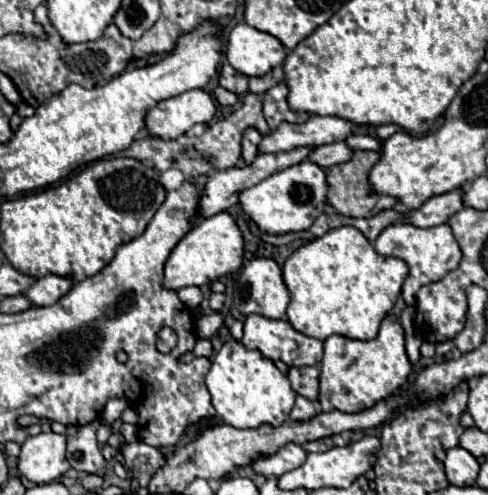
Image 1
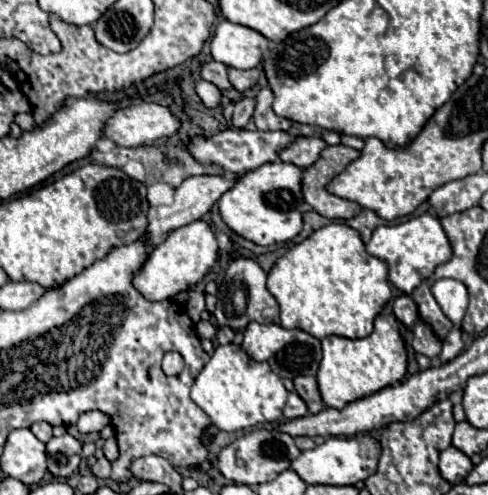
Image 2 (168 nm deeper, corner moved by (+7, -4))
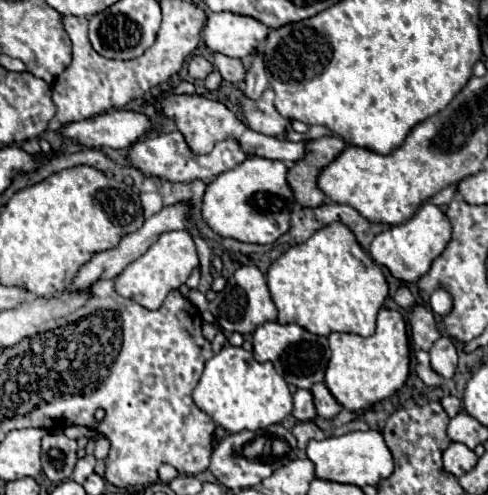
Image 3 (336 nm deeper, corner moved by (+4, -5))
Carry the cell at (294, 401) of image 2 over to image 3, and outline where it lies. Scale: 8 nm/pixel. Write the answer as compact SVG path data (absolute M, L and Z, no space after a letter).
M297 389L293 395L293 415L299 421L311 421L315 419L315 405L313 405L313 395L309 389Z

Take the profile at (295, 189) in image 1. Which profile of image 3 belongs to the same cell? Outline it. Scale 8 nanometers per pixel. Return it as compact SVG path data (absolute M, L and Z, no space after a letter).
M247 157L239 167L225 171L207 183L201 203L201 219L221 237L259 245L273 243L289 231L291 207L295 203L285 177L285 163L265 157Z

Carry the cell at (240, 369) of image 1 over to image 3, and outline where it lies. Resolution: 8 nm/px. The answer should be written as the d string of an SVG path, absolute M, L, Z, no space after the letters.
M225 345L205 363L205 371L193 389L193 401L215 421L215 425L227 429L229 433L245 429L259 431L281 423L293 409L291 391L285 379L275 371L273 363L259 363L249 351L233 345Z

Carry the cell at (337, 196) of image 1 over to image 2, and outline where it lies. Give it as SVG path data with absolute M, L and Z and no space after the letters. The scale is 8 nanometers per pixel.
M338 144L328 146L320 160L304 170L302 176L302 192L304 200L324 218L330 220L350 220L356 218L364 208L356 202L342 200L328 192L328 184L338 176L350 162L354 162L360 156L360 150L354 150L350 146Z

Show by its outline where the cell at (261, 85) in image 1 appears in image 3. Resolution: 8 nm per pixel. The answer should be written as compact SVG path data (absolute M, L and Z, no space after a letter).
M215 53L213 57L215 57L213 67L219 69L219 73L223 75L223 79L227 79L231 83L239 83L239 81L245 79L245 67L243 67L241 59L219 55L219 53Z

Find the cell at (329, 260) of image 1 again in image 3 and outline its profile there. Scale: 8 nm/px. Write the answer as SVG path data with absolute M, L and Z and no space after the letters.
M331 223L315 231L305 243L287 249L267 271L267 285L279 311L279 323L297 323L315 333L333 331L369 337L389 287L381 267L361 249L355 235L343 223Z

